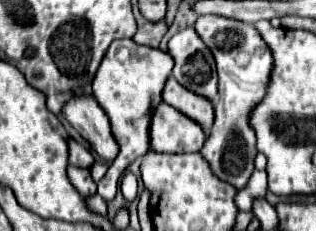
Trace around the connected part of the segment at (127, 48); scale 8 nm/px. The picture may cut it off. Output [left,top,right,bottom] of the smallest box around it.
[93,39,173,201]

